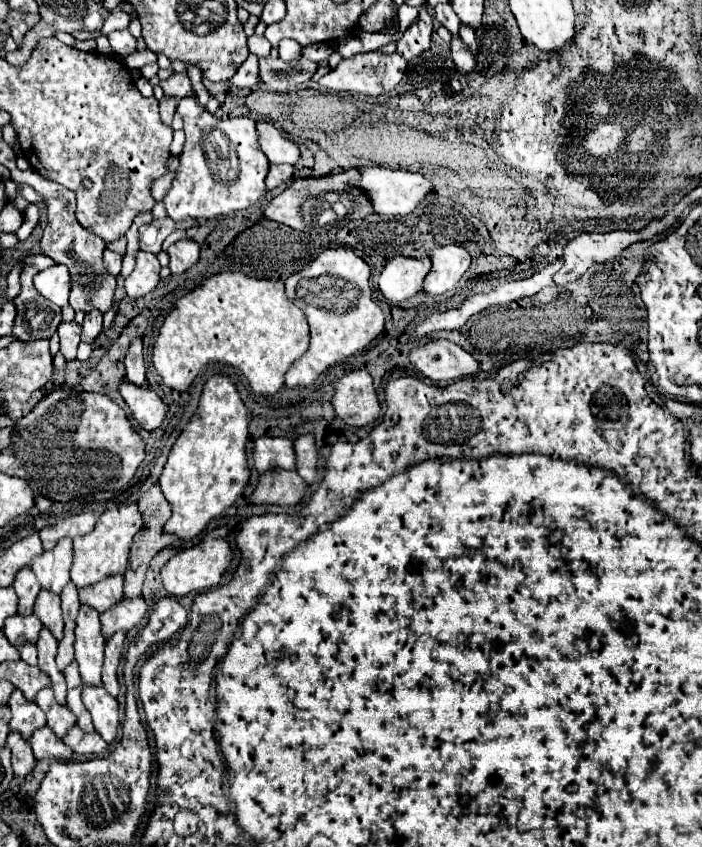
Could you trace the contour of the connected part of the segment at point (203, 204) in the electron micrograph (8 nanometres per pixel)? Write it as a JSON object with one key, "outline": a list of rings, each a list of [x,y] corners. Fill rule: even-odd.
{"outline":[[[196,97],[180,99],[178,113],[184,119],[186,143],[170,191],[164,195],[168,217],[174,221],[186,217],[214,219],[254,205],[266,193],[264,177],[270,167],[270,161],[258,147],[256,121],[250,117],[218,119],[208,113]]]}

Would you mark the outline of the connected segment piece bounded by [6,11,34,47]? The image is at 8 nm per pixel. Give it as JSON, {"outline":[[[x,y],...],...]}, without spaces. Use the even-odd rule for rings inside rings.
{"outline":[[[12,11],[12,13],[8,13],[6,23],[10,25],[10,35],[12,35],[12,39],[16,41],[18,47],[22,47],[22,39],[24,39],[26,31],[34,27],[32,15],[18,15],[18,11]]]}

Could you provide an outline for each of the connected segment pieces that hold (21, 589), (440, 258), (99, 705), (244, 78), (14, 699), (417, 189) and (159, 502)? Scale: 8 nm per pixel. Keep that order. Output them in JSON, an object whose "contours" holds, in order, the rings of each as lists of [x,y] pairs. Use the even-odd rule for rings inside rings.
{"contours":[[[[24,567],[22,571],[18,571],[12,587],[18,595],[18,613],[32,615],[32,605],[34,605],[38,591],[40,591],[40,583],[36,581],[34,571],[30,571],[30,567]]],[[[444,245],[430,253],[432,269],[424,279],[424,291],[442,295],[456,287],[460,277],[470,269],[470,255],[460,245]]],[[[84,687],[82,701],[92,713],[96,731],[106,743],[112,743],[118,729],[118,701],[104,687]]],[[[250,55],[242,67],[238,67],[238,71],[230,77],[230,83],[238,89],[246,89],[246,87],[256,87],[260,81],[258,77],[258,57],[256,55]]],[[[14,689],[8,705],[10,705],[10,711],[12,711],[10,729],[20,731],[24,739],[30,739],[34,729],[40,729],[40,727],[46,725],[46,715],[42,715],[42,709],[34,701],[28,701],[22,695],[22,691]]],[[[368,165],[368,167],[350,167],[350,169],[356,169],[356,171],[360,171],[360,179],[356,179],[354,183],[350,183],[350,185],[354,185],[354,187],[358,187],[360,191],[364,191],[366,195],[368,195],[368,199],[372,201],[372,207],[374,207],[374,213],[382,213],[382,215],[396,215],[396,217],[402,217],[402,215],[408,215],[408,213],[412,213],[414,209],[416,209],[416,205],[432,191],[432,183],[424,177],[424,175],[420,175],[420,173],[410,173],[410,171],[402,171],[402,169],[388,169],[388,167],[382,167],[382,165]]],[[[158,483],[152,485],[146,493],[142,493],[142,497],[138,501],[138,507],[140,507],[140,511],[144,515],[144,527],[142,527],[142,531],[136,535],[136,539],[132,543],[132,549],[130,549],[130,555],[128,555],[128,567],[126,567],[126,573],[124,573],[124,595],[130,597],[130,599],[142,595],[144,573],[146,573],[152,557],[160,549],[164,549],[164,547],[168,547],[168,545],[172,545],[176,541],[176,535],[166,535],[164,533],[164,523],[170,519],[172,509],[170,509],[170,503],[166,501],[166,497],[162,495]]]]}

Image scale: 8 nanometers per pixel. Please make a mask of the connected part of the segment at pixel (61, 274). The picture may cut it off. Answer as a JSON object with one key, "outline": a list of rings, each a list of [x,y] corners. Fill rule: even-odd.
{"outline":[[[52,265],[44,271],[40,271],[34,277],[34,287],[36,291],[44,297],[56,303],[58,307],[68,305],[68,295],[70,295],[70,275],[68,269],[62,265]]]}

